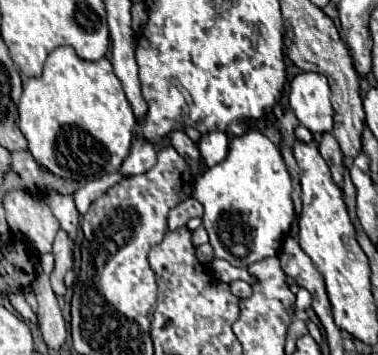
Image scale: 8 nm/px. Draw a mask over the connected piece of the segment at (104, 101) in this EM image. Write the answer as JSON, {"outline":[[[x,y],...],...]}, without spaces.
{"outline":[[[61,46],[49,54],[43,68],[43,76],[31,78],[23,86],[23,96],[19,102],[19,128],[29,142],[29,152],[33,154],[33,158],[49,172],[61,178],[89,182],[113,170],[119,170],[119,166],[131,150],[133,126],[133,108],[121,88],[121,82],[113,74],[113,66],[107,58],[87,62],[81,60],[71,46]]]}

